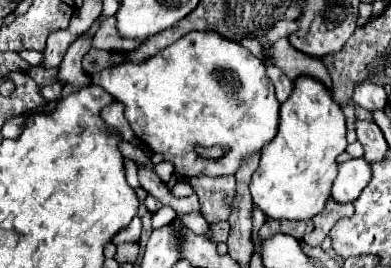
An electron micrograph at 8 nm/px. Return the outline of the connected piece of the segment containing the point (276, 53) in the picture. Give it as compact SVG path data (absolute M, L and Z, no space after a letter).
M287 37L275 41L273 47L269 47L269 59L271 59L273 65L283 69L289 79L295 79L299 75L311 75L311 77L323 81L331 89L331 77L329 77L329 71L323 65L323 61L313 59L311 55L297 51L289 43Z

